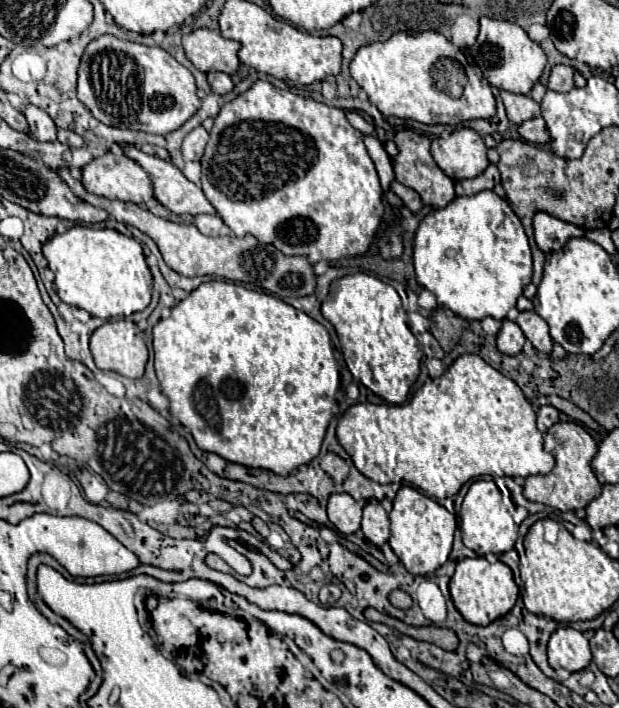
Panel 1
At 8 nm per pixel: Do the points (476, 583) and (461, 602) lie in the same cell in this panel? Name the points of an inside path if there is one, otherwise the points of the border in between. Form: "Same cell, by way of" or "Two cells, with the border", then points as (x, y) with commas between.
Same cell, by way of (467, 591)

